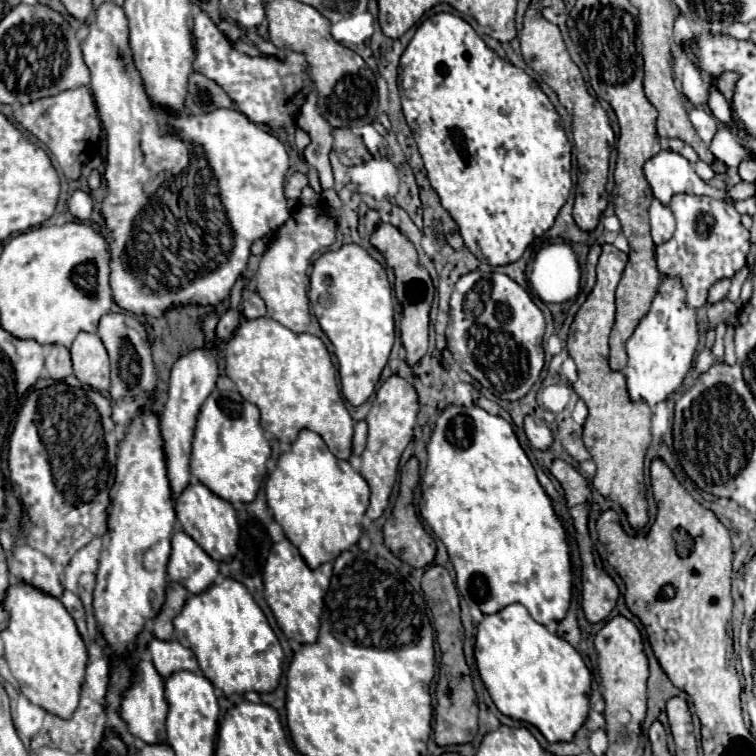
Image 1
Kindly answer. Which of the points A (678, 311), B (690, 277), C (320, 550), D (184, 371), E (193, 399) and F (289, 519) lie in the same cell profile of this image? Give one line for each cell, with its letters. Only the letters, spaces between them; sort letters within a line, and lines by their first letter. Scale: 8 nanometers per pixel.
A
B
C F
D E

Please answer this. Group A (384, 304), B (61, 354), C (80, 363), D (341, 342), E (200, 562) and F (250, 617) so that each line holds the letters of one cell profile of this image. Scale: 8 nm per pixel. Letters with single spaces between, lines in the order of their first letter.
A D
B
C
E
F

